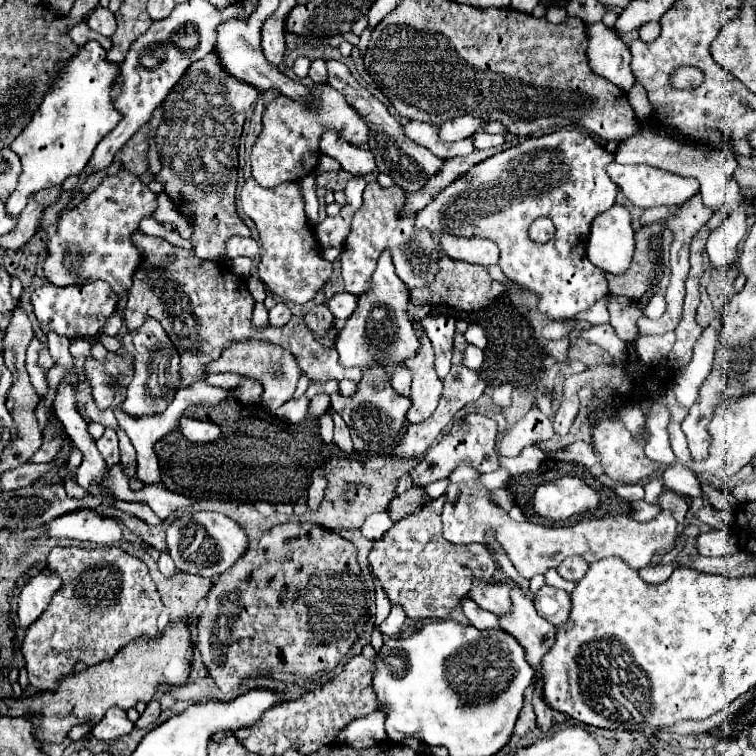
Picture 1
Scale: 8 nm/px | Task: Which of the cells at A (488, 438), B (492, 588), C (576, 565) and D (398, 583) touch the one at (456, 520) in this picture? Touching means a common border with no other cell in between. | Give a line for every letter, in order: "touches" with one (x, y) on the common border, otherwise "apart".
A: touches (462, 462)
B: apart
C: touches (574, 555)
D: touches (452, 541)

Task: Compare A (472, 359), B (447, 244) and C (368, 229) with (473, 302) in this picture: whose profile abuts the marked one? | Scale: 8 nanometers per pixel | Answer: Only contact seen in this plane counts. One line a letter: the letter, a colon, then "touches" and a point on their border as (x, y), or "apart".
A: apart
B: touches (463, 260)
C: touches (431, 280)

